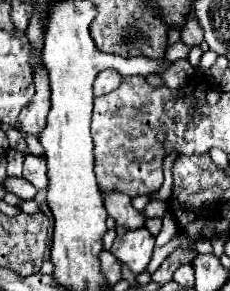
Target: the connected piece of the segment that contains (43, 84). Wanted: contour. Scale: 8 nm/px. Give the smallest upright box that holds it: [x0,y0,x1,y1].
[18,61,50,135]

